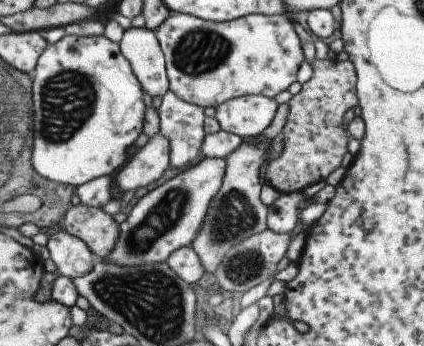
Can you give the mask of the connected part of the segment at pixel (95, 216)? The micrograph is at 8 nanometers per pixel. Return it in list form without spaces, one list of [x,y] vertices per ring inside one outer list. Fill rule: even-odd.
[[[70,205],[63,218],[63,231],[82,240],[93,256],[107,258],[117,242],[119,225],[101,208]]]

